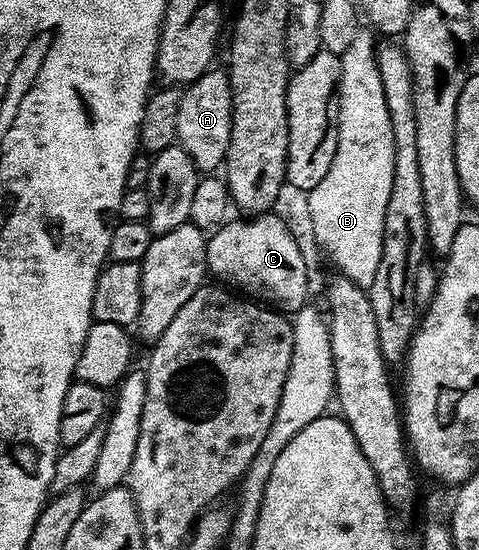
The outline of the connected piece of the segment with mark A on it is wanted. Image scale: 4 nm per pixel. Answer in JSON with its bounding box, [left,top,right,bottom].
[176,70,232,172]

